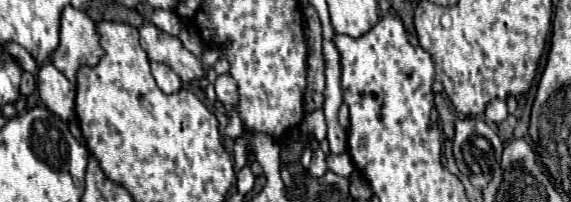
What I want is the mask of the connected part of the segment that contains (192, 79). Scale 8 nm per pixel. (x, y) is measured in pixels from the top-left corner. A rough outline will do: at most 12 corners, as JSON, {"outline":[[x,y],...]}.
{"outline":[[140,26],[150,62],[164,62],[184,84],[206,88],[200,60],[178,38]]}

